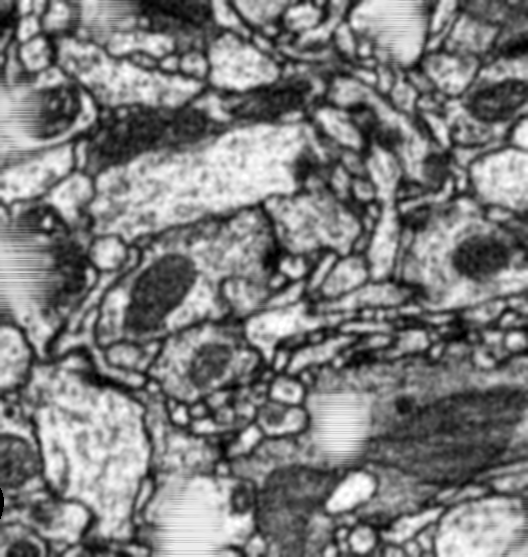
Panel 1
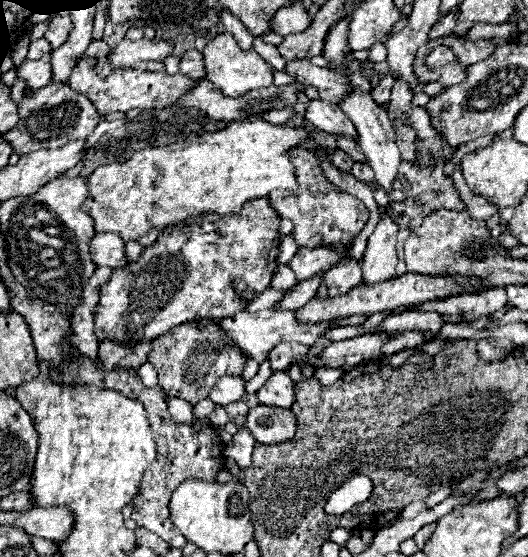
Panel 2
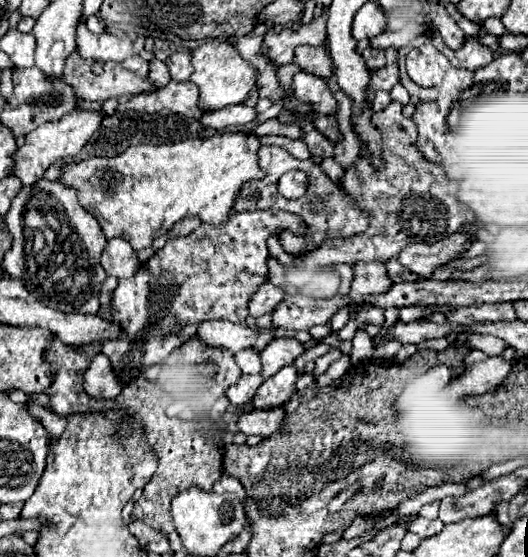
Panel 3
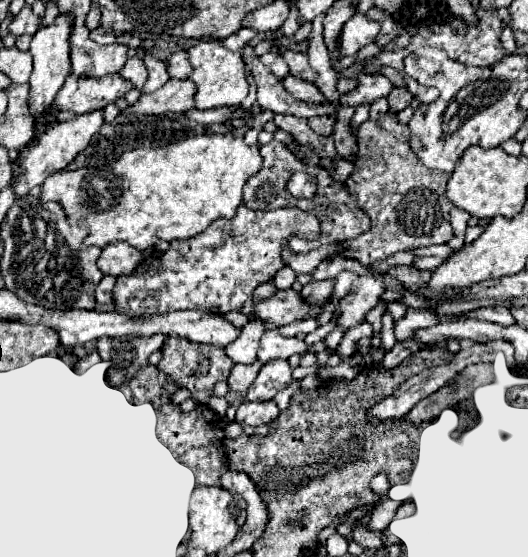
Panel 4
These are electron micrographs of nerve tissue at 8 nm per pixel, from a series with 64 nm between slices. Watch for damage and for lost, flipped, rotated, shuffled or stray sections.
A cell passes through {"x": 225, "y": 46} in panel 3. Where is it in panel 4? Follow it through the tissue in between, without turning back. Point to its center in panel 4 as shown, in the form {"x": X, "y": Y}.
{"x": 220, "y": 73}

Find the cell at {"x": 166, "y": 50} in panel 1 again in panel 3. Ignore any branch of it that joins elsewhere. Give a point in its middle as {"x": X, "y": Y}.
{"x": 109, "y": 48}

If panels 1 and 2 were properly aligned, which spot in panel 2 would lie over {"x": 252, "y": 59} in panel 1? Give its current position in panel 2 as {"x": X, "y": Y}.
{"x": 251, "y": 59}

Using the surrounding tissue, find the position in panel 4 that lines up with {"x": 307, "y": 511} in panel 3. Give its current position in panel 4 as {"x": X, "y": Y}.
{"x": 311, "y": 505}

